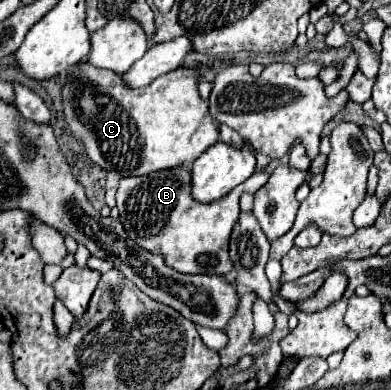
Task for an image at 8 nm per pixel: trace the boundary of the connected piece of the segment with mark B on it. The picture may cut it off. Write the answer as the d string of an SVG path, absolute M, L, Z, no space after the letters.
M178 166L176 170L160 170L156 174L148 174L148 176L140 176L140 178L122 178L118 192L116 192L116 202L118 202L118 210L120 210L120 220L124 224L126 234L144 250L148 250L150 254L162 256L166 266L172 266L174 270L182 272L182 274L218 274L218 276L226 276L232 270L232 262L228 258L228 238L232 232L232 226L236 224L236 218L240 214L240 194L242 192L256 192L260 190L266 182L268 182L268 174L252 174L246 182L242 182L240 186L236 186L236 190L232 190L232 194L220 198L220 202L210 202L210 204L200 204L200 202L192 202L192 194L188 194L190 190L190 182L188 182L188 174L190 170L184 166Z

